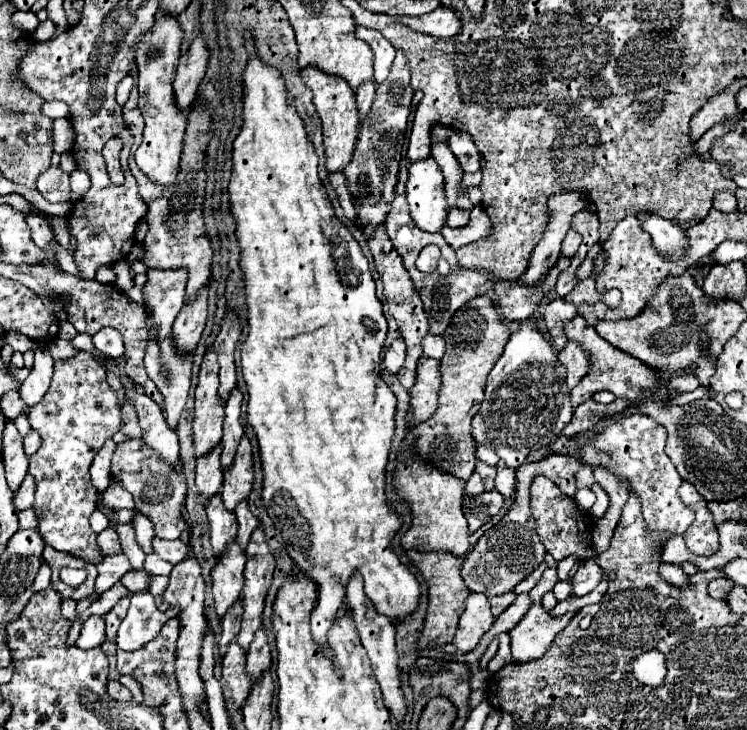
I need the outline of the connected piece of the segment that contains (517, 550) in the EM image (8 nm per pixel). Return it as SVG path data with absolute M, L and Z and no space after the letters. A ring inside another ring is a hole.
M550 454L540 462L522 464L516 470L516 500L514 500L510 512L494 528L486 530L484 536L474 546L474 550L470 550L466 554L462 578L464 578L466 586L470 588L470 592L480 592L480 594L486 594L488 598L502 594L502 592L510 592L516 586L516 582L524 580L528 574L532 574L544 562L546 550L534 530L534 518L532 518L530 506L528 506L528 488L536 476L546 476L556 482L556 486L562 490L562 493L574 496L576 486L592 486L596 482L590 466L580 466L580 468L578 466L580 466L580 462L574 456ZM574 474L576 474L576 484L574 484Z

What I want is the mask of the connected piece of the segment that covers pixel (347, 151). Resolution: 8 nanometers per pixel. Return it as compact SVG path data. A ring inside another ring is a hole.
M306 66L300 74L302 74L302 80L306 82L306 86L314 94L312 102L316 106L316 112L318 112L320 120L322 120L324 148L326 148L326 168L328 168L328 172L338 172L352 160L352 152L354 152L356 138L358 138L360 120L358 120L358 106L356 106L356 100L354 100L354 90L348 86L348 82L344 78L324 74L316 66Z

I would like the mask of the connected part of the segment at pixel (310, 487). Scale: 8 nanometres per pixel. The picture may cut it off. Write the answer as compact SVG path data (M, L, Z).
M246 34L246 50L248 50L248 66L244 70L244 126L234 140L234 168L232 168L232 180L230 180L230 206L232 214L236 218L238 230L238 244L242 248L240 266L244 272L246 282L246 298L248 298L248 324L250 332L242 346L242 374L248 386L250 402L248 402L248 422L256 432L256 438L260 442L260 458L262 458L262 470L264 470L264 488L262 488L262 500L264 506L276 526L276 540L282 544L282 548L290 554L290 558L296 562L298 570L304 574L310 574L312 580L316 580L318 588L318 602L312 612L312 636L314 642L322 648L326 656L332 654L328 646L328 630L334 624L334 618L338 610L344 606L346 598L346 584L350 582L350 576L354 572L360 572L364 578L364 592L372 600L378 614L390 618L394 624L408 618L416 612L418 600L420 600L420 584L416 576L400 562L400 558L392 552L392 538L402 526L400 514L390 510L388 498L386 498L386 464L390 454L390 442L394 436L394 414L396 414L396 396L386 386L386 382L380 376L380 350L386 340L388 324L382 312L382 302L376 298L374 292L374 280L368 270L368 260L364 252L360 250L358 242L352 238L352 234L346 230L346 226L334 216L332 204L328 200L328 194L318 178L318 156L314 152L314 146L304 130L302 118L296 114L296 110L286 100L284 80L272 66L266 66L254 50L252 36Z

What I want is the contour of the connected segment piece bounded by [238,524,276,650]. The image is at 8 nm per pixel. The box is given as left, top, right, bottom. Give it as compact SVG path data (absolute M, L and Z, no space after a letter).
M260 524L246 546L246 568L244 568L244 618L242 618L242 630L238 634L238 644L248 650L256 630L262 626L262 610L266 602L268 588L272 584L276 560L272 556L270 546L264 538L264 526Z

